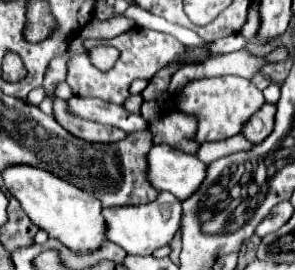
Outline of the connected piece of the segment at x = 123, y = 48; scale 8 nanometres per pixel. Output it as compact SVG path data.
M141 27L133 29L108 40L111 46L120 51L120 57L116 61L116 65L110 71L98 71L86 53L72 55L68 59L68 85L72 87L74 95L80 97L98 97L102 101L108 103L124 103L126 97L130 95L130 83L138 77L142 79L150 79L160 67L164 67L168 61L172 61L174 57L178 57L178 47L184 47L180 41L176 41L172 35L168 33L160 33L160 31L150 31Z

